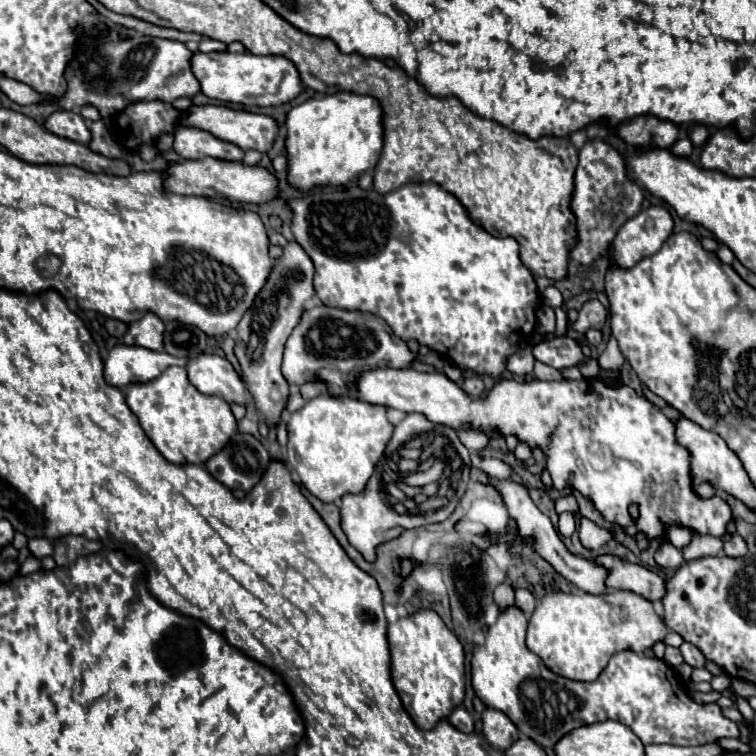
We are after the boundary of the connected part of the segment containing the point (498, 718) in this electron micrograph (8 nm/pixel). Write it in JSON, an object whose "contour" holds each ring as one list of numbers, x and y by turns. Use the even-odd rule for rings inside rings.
{"contour":[[485,709,481,713,481,721,483,721,483,735,487,737,487,741,505,751,511,743,513,743,513,735,515,739,519,737,519,731,517,727,511,723,511,719,501,713,501,711,495,711,495,709]]}

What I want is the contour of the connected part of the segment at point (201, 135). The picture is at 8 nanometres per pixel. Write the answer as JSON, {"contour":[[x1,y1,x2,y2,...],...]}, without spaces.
{"contour":[[181,125,175,129,175,143,173,149,183,157,183,159,203,159,203,157,223,157,227,161,241,161,243,159,243,149,217,139,215,135,197,129,197,127,187,127]]}

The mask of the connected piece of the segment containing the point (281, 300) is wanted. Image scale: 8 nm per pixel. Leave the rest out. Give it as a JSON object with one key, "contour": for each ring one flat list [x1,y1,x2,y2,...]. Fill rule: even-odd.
{"contour":[[291,241,285,245,283,249,283,257,277,259,273,263,273,271,271,277,267,281,267,285,263,287,263,291,257,295,255,303,251,305,251,309,243,315,243,321,237,325,237,335,241,339,243,345,235,343,235,355,241,363,241,375,247,383,247,389,253,397,253,403,257,407,257,411,261,411,267,419,269,425,275,425,281,417,281,411,287,405,287,397,289,397,289,385,285,381,285,377,281,375,281,357,283,357,283,345,287,341,287,337,291,335,293,327,299,323,299,317,303,313,303,303,311,297,315,297,315,289,313,289,313,261,309,259,309,255,303,251,303,247,297,241]]}

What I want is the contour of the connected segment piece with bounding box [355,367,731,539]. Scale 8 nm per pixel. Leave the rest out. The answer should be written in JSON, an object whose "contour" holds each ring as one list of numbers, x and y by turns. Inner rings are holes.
{"contour":[[411,367,407,369,373,369,365,371,355,379,355,397,373,405,387,405,405,413,421,413,431,423,459,429,459,425,471,425,473,429,495,429,503,435,517,435,531,447,541,447,547,455,547,471,553,479,555,489,575,487,579,493,589,497,603,517,635,535,639,529,651,539,663,537,669,525,683,525,697,529,703,535,723,535,727,521,731,521,731,509,719,497,699,499,691,489,689,477,689,453,675,441,675,425,667,419,653,403,639,397,631,387,625,385,603,385,599,379,581,381,539,381,517,383,503,379,495,383,487,399,475,399,453,383,443,373,421,373],[629,503,639,503,639,521,629,517]]}

